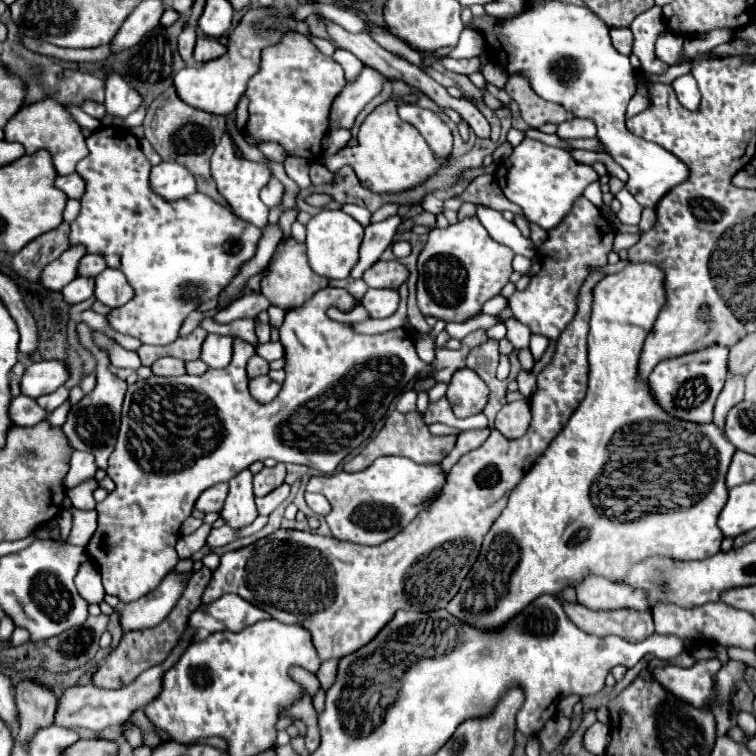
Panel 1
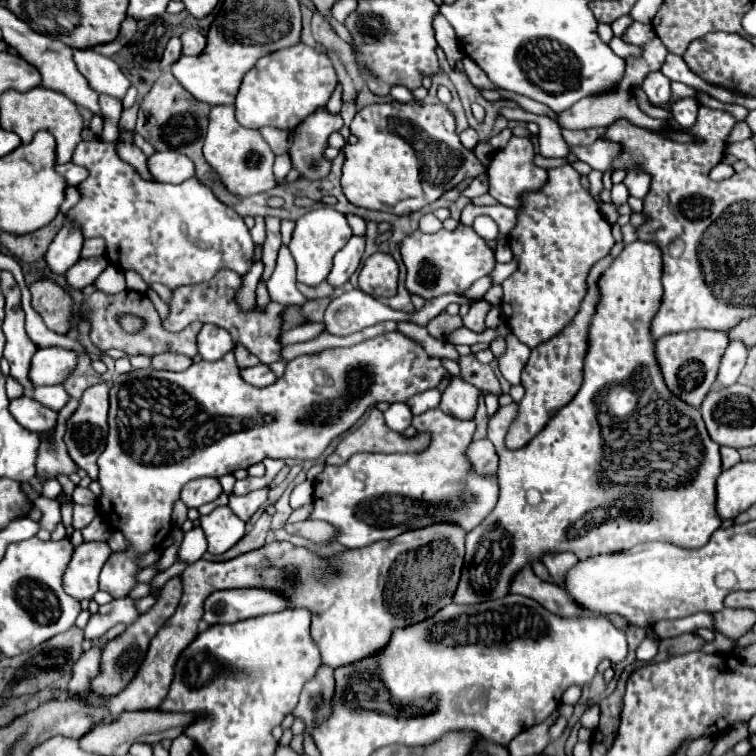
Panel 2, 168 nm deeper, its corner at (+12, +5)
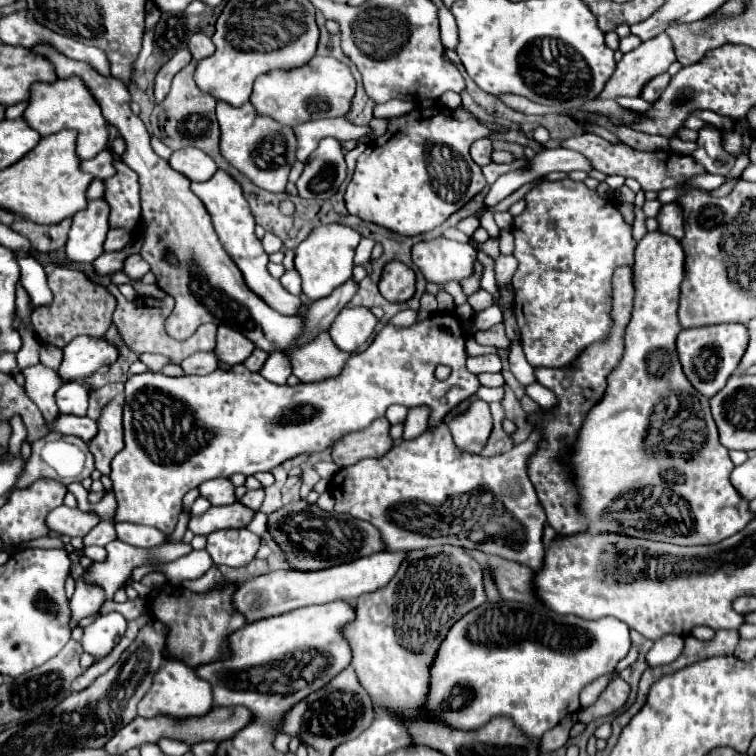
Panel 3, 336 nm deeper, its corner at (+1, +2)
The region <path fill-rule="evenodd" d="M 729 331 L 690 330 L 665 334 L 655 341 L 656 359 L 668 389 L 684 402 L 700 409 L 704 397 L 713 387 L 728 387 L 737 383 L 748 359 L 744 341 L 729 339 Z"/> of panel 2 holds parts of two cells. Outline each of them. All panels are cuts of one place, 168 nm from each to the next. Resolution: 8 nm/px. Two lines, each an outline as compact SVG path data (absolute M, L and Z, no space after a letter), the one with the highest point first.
M698 329L665 334L655 341L656 359L668 389L693 408L700 409L704 397L715 385L721 359L730 341L728 333Z
M731 339L721 359L715 387L728 387L737 383L748 359L749 349L744 341Z

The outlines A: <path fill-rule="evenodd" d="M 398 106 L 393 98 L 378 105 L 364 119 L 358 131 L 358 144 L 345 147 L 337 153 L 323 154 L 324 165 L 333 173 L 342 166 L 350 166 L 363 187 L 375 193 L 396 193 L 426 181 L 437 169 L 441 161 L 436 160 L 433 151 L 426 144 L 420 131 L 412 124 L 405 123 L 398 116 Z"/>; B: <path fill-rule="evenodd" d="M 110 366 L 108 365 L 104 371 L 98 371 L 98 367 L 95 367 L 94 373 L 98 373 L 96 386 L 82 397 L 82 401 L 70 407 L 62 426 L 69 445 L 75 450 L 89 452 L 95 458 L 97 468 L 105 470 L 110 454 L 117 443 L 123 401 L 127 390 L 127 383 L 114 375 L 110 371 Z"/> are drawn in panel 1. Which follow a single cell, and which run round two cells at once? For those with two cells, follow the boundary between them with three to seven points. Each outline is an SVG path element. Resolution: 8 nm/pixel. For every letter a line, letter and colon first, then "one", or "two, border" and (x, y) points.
A: one
B: one

